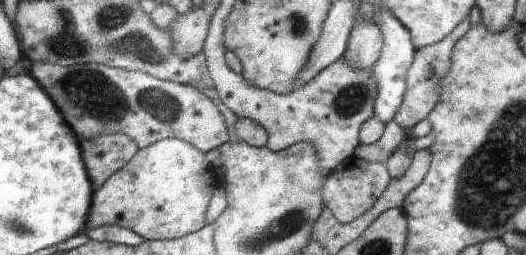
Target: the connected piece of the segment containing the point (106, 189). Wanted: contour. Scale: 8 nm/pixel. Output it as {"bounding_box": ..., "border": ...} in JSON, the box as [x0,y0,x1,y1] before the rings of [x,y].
{"bounding_box":[91,138,222,239],"border":[[[165,138],[155,142],[151,146],[144,148],[138,148],[138,153],[134,155],[133,159],[129,163],[126,163],[117,174],[109,179],[99,189],[99,195],[95,195],[95,215],[91,215],[91,219],[95,219],[95,225],[121,225],[121,227],[127,227],[131,231],[139,231],[139,235],[143,235],[143,239],[177,239],[183,236],[194,234],[195,231],[199,231],[201,227],[205,226],[205,213],[207,207],[210,205],[210,199],[213,197],[213,193],[218,187],[222,186],[222,179],[219,176],[220,169],[216,169],[214,164],[206,158],[206,154],[199,151],[194,144],[187,143],[187,141],[179,138]]]}

